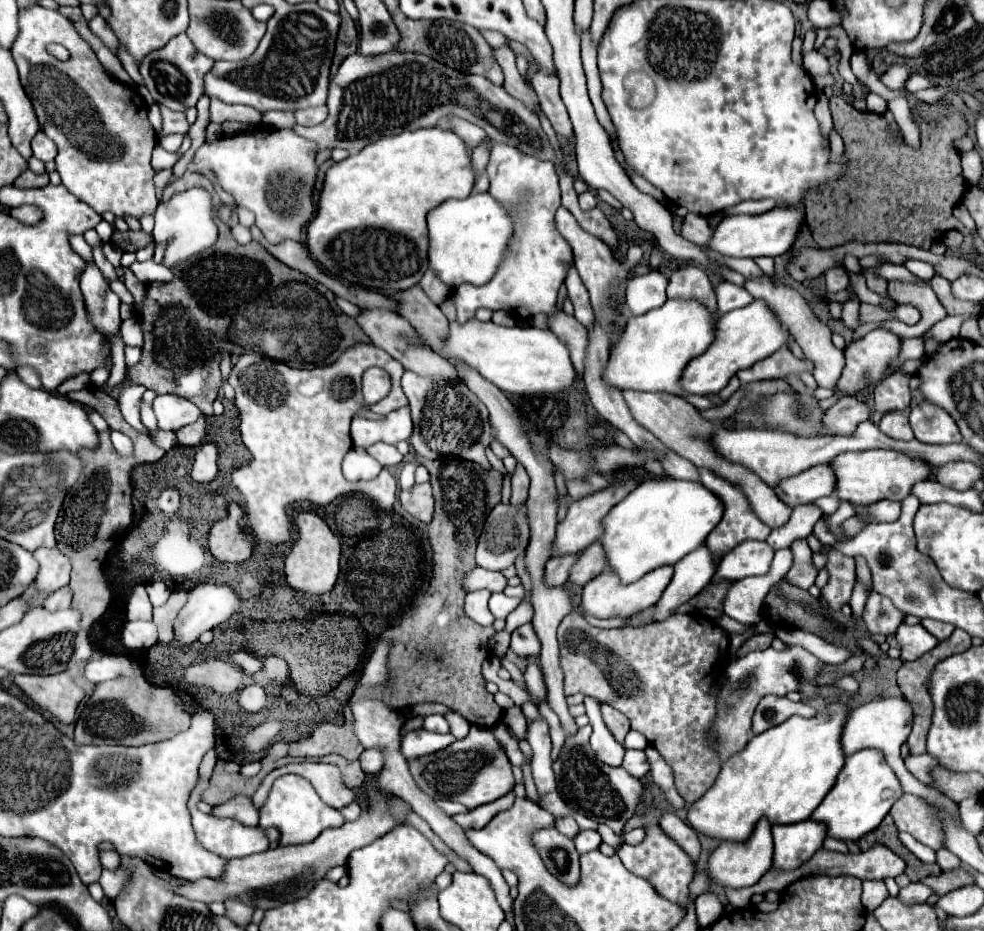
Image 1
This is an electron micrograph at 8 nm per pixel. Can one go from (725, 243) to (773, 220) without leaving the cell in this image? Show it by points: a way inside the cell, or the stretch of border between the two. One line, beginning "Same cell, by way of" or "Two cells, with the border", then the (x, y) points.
Same cell, by way of (749, 231)

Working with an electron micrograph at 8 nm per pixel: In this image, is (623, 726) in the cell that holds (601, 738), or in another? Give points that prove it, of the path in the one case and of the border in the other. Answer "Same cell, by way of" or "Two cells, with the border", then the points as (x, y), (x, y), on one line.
Two cells, with the border (601, 704), (601, 714), (604, 718), (604, 723), (606, 724), (606, 727), (608, 727), (608, 729), (612, 732), (614, 739), (623, 744)

